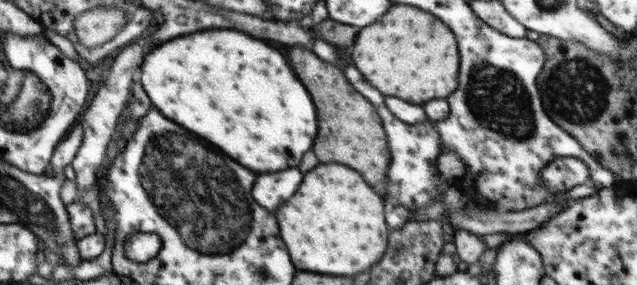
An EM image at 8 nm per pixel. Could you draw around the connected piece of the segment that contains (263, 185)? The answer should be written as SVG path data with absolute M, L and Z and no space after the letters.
M289 168L279 174L259 174L253 184L253 198L261 202L261 206L275 210L297 190L301 178L303 174L297 168Z

